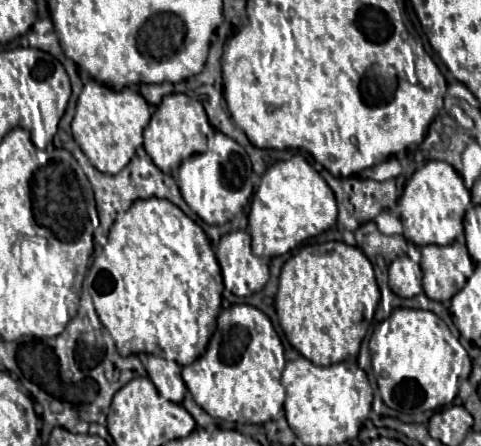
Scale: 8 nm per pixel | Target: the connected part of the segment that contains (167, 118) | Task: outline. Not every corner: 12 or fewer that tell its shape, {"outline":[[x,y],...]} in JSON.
{"outline":[[171,94],[143,130],[165,174],[201,154],[213,126],[199,100]]}

